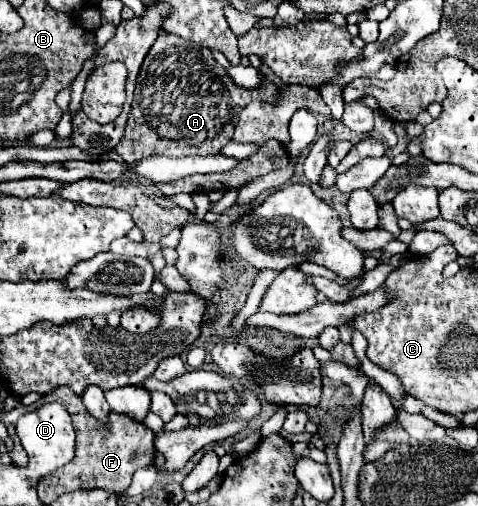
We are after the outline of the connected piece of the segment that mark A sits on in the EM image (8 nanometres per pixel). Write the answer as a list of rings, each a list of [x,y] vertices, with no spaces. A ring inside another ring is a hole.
[[[160,32],[140,68],[126,132],[116,152],[124,162],[134,164],[146,156],[166,154],[166,148],[180,148],[180,144],[186,144],[187,152],[179,157],[205,155],[198,150],[210,150],[212,140],[211,154],[219,154],[233,138],[238,108],[250,100],[274,100],[274,96],[278,96],[276,84],[266,82],[254,90],[244,90],[226,76],[208,48]]]

